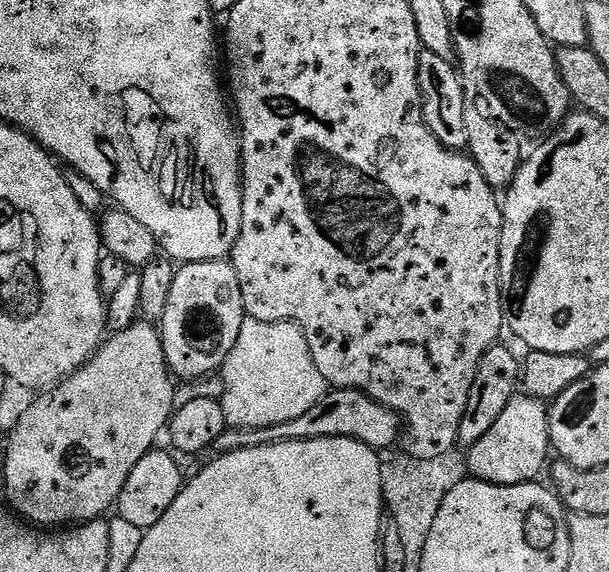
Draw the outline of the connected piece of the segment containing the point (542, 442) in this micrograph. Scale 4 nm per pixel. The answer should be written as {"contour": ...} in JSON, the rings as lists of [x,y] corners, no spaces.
{"contour":[[[527,395],[512,397],[510,403],[506,403],[506,411],[502,411],[502,415],[498,415],[494,427],[490,427],[490,431],[486,431],[486,435],[482,435],[482,439],[478,439],[478,443],[474,443],[467,450],[467,472],[475,480],[494,483],[495,485],[521,485],[527,481],[536,481],[539,478],[539,473],[544,469],[544,464],[546,464],[545,469],[549,464],[548,453],[550,457],[550,450],[552,449],[548,410],[549,406],[545,402],[533,397]]]}

